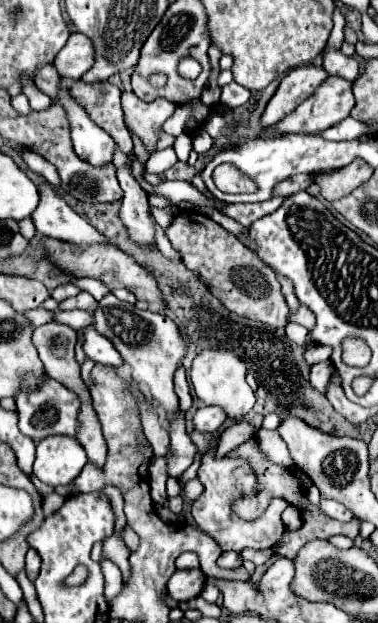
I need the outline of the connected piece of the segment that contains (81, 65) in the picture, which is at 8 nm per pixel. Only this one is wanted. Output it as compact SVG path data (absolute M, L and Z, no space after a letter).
M72 33L54 59L54 67L64 79L80 79L94 65L94 49L88 37Z

